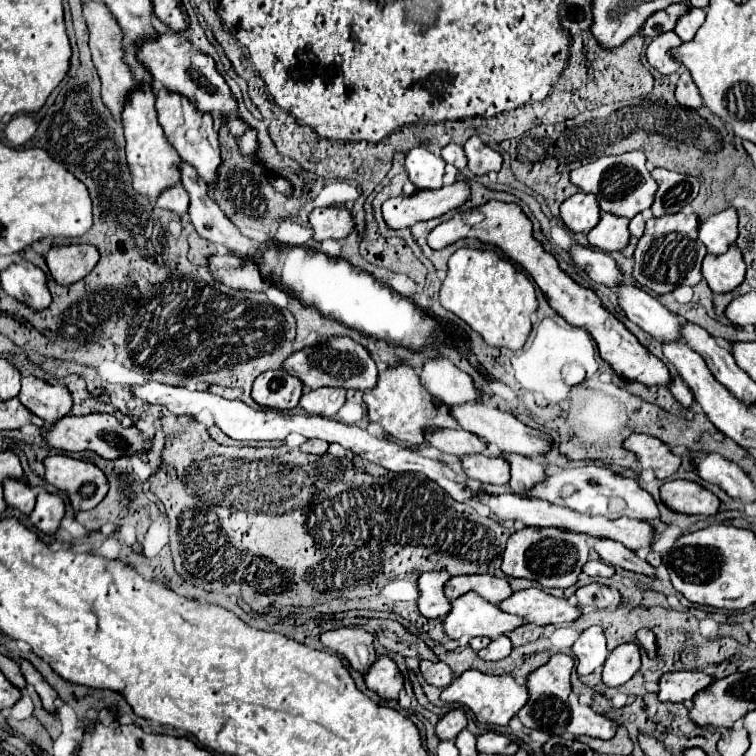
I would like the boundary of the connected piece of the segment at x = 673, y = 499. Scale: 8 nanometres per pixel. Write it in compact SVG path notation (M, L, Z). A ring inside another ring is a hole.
M665 481L661 485L661 501L685 515L713 515L719 511L719 499L693 481Z

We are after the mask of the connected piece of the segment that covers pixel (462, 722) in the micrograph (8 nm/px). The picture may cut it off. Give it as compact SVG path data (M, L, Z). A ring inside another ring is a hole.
M451 709L447 715L443 715L437 723L437 737L441 741L455 739L463 729L467 727L467 717L461 709Z

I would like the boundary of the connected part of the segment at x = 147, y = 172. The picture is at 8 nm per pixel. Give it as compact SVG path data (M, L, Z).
M149 83L135 85L127 95L121 111L121 123L125 129L125 151L127 163L133 177L133 187L145 197L155 199L163 187L171 187L171 183L179 183L179 155L169 145L155 111L155 89Z

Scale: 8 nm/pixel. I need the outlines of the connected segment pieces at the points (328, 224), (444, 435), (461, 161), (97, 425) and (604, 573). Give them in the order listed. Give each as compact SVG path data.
M345 207L313 209L311 215L309 215L309 223L315 229L315 241L343 239L355 227L351 211L345 209Z
M427 429L425 439L439 451L457 457L469 453L483 453L487 447L477 435L471 435L463 429Z
M449 143L447 147L443 147L441 149L441 157L445 159L445 163L455 165L459 171L467 167L467 155L465 155L463 147L457 145L457 143Z
M93 413L85 417L75 417L67 415L59 419L47 433L43 433L45 441L51 447L69 451L69 453L79 453L79 451L93 451L101 455L103 459L119 459L127 455L137 455L137 453L149 453L151 441L143 439L141 433L135 427L123 427L121 421L117 421L113 415L107 413Z
M589 561L583 567L583 573L587 573L589 577L613 577L613 567L603 561Z

